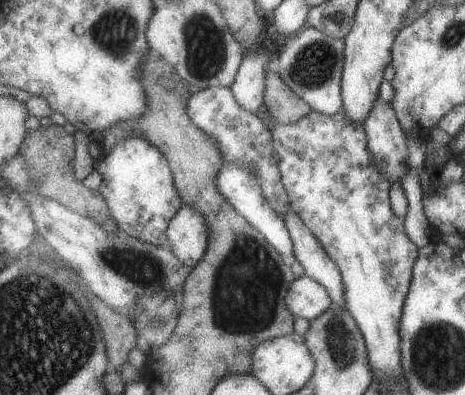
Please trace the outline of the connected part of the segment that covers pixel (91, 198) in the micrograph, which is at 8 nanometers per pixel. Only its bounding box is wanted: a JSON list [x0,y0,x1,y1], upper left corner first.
[20,124,120,233]

